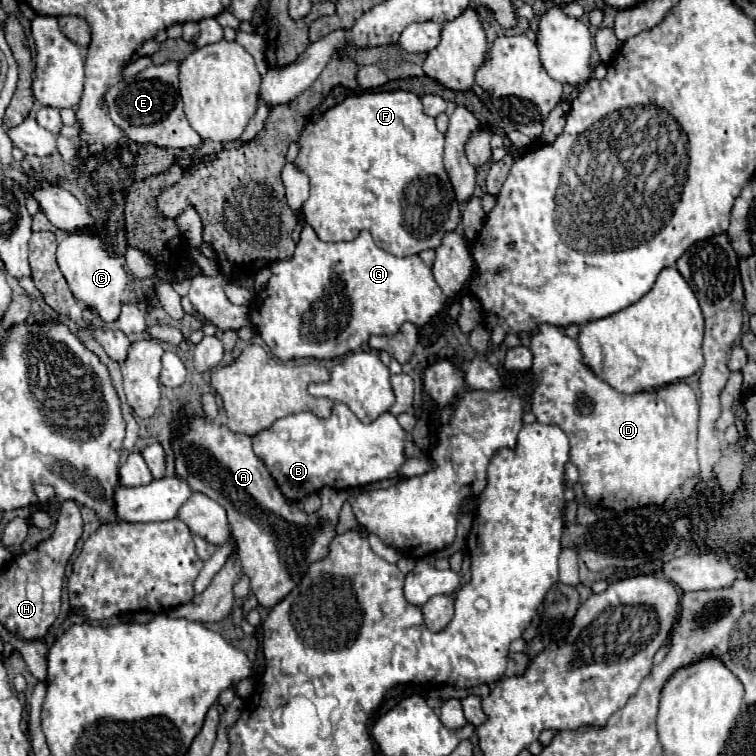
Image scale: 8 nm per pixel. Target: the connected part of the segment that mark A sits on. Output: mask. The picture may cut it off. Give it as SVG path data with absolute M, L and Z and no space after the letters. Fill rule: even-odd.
M176 415L172 451L176 475L186 479L192 491L208 495L226 509L238 543L240 565L250 577L252 593L262 607L274 607L296 587L308 565L328 553L328 543L336 535L338 513L348 493L322 489L322 507L316 513L300 511L296 503L284 499L264 463L254 455L252 437L230 431L206 415Z

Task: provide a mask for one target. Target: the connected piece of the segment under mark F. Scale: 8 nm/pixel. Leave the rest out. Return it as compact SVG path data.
M364 91L360 95L352 95L352 97L344 99L340 105L328 109L318 121L306 123L300 137L298 137L298 145L300 145L300 151L296 157L296 167L300 171L304 171L310 179L310 197L304 203L302 213L304 213L304 219L316 231L318 239L322 239L322 241L352 241L362 231L368 231L380 249L384 249L386 253L392 253L396 257L406 257L406 255L416 255L424 249L436 249L442 243L444 233L456 229L456 225L460 221L460 209L458 209L458 201L454 197L454 189L452 189L448 175L444 171L444 165L442 165L444 135L438 133L434 119L424 115L422 105L420 105L420 97L416 97L414 93L408 93L408 91L380 91L380 93Z

